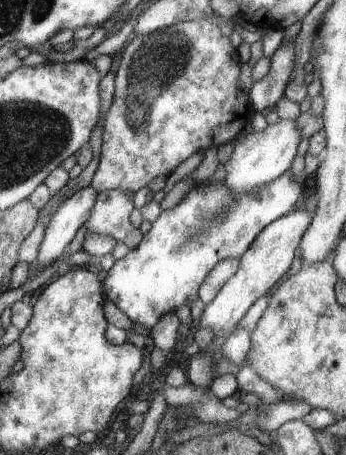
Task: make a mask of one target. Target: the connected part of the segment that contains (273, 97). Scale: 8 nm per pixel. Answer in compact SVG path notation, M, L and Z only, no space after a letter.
M283 39L270 58L270 71L265 78L254 81L248 92L253 106L262 112L275 109L275 104L284 96L291 71L295 66L296 40Z

